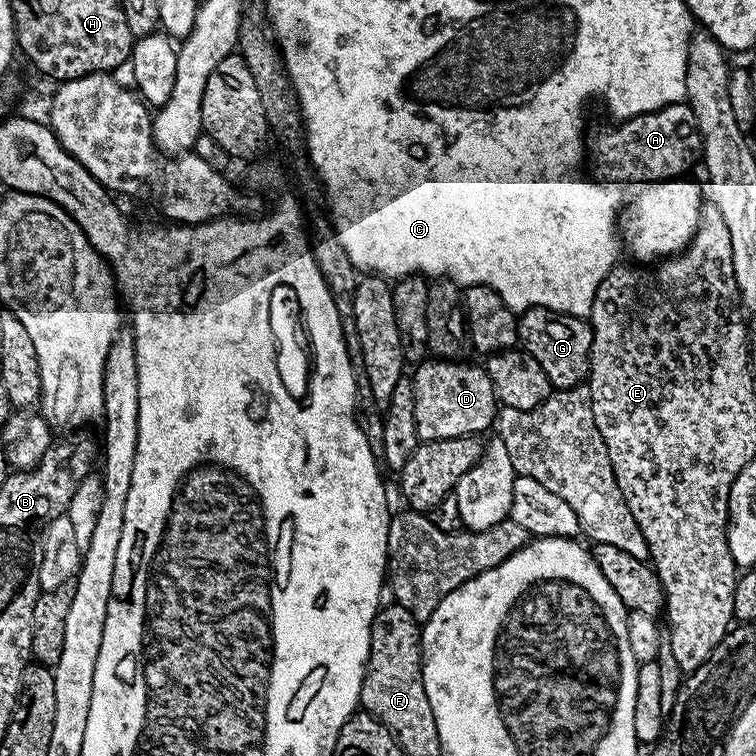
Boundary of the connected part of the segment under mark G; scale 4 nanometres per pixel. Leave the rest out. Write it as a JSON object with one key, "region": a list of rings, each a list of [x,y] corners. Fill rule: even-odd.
{"region":[[[528,308],[516,321],[518,344],[542,366],[553,389],[585,383],[592,358],[592,325],[583,316],[566,316],[548,308]]]}

